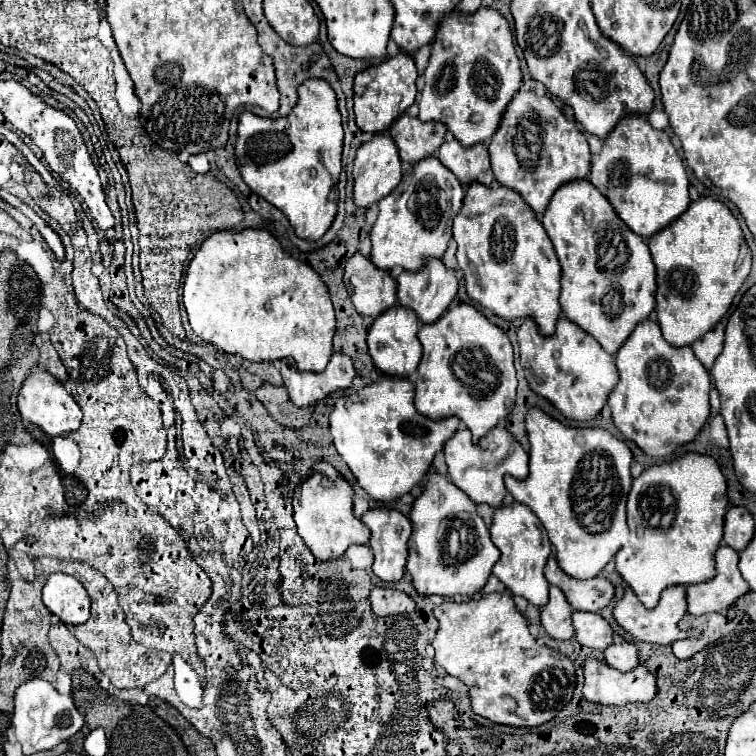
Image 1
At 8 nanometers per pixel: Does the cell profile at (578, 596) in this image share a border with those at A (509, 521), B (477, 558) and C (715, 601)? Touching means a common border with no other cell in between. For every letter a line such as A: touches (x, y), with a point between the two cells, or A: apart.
A: touches (543, 570)
B: apart
C: apart

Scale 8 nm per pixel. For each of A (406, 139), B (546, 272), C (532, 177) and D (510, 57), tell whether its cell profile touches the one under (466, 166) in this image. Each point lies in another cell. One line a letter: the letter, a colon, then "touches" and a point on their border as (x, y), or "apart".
A: touches (439, 146)
B: touches (481, 183)
C: touches (490, 163)
D: touches (468, 145)

